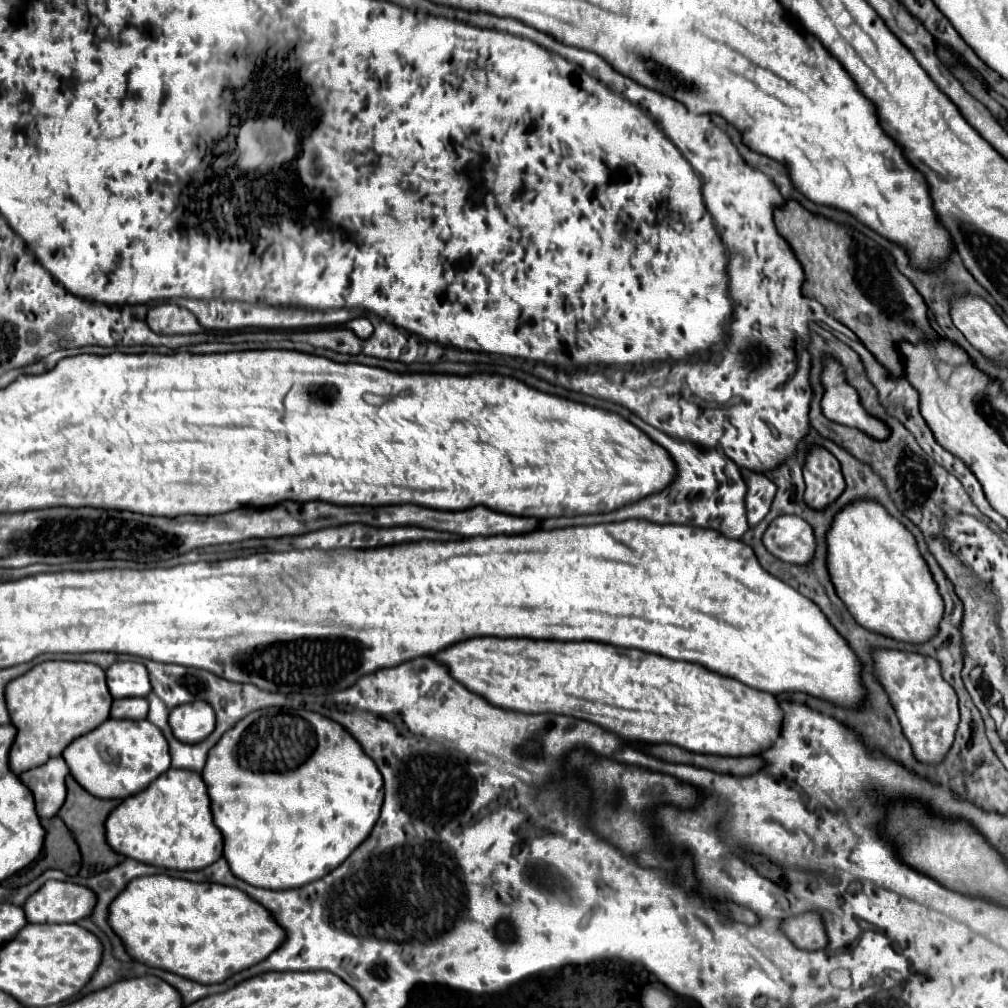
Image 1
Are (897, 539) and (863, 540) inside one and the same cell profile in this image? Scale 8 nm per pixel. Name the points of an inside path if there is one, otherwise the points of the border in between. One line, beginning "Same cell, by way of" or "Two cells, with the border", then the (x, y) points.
Same cell, by way of (888, 542)

